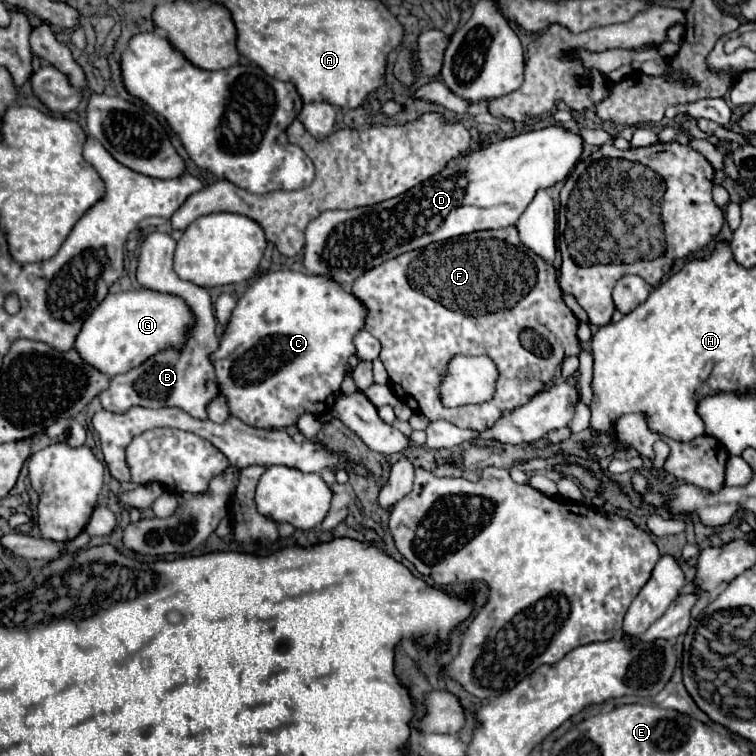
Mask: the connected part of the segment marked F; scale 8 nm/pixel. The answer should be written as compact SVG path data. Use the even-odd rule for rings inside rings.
M515 226L471 232L467 236L433 242L421 250L401 254L367 270L351 286L351 292L367 310L363 328L381 342L379 358L385 364L391 388L397 394L403 392L413 398L417 410L429 420L443 418L459 428L487 430L505 410L527 404L535 394L551 388L561 372L561 362L581 350L577 340L579 320L563 302L555 268L521 244ZM455 354L487 354L497 364L499 380L491 402L461 408L445 408L441 404L437 386L445 374L447 362Z

